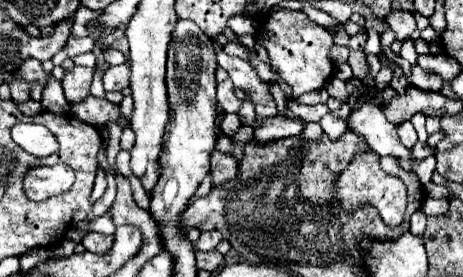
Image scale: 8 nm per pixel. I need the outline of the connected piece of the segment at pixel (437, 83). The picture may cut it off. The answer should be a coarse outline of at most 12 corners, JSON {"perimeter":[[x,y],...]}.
{"perimeter":[[414,64],[410,84],[420,90],[440,92],[442,78]]}

